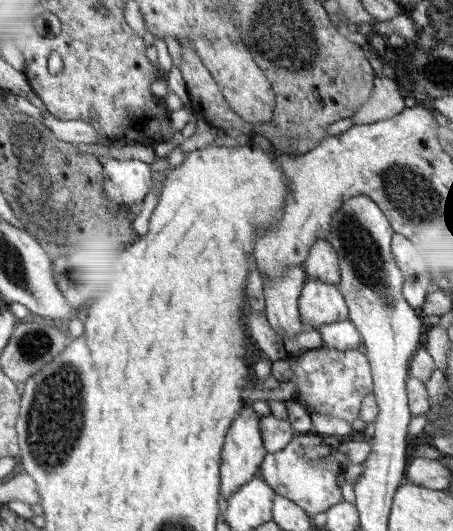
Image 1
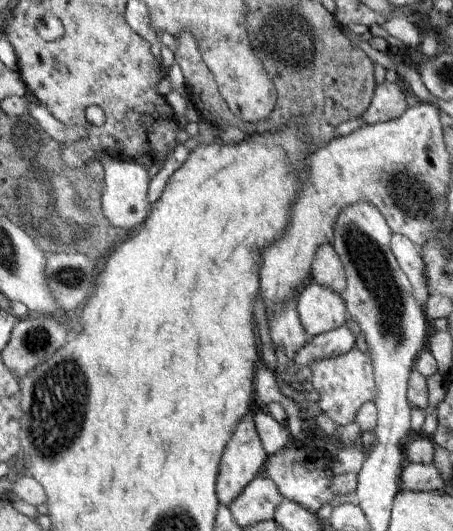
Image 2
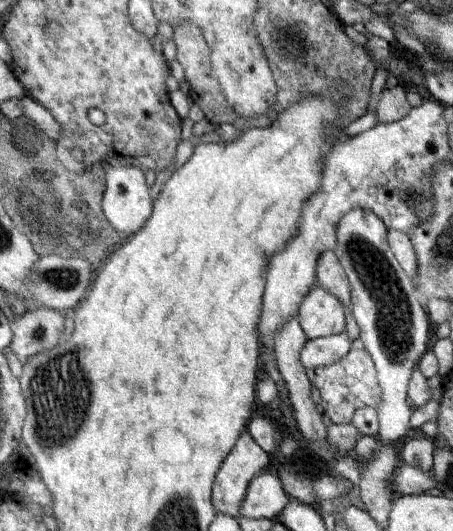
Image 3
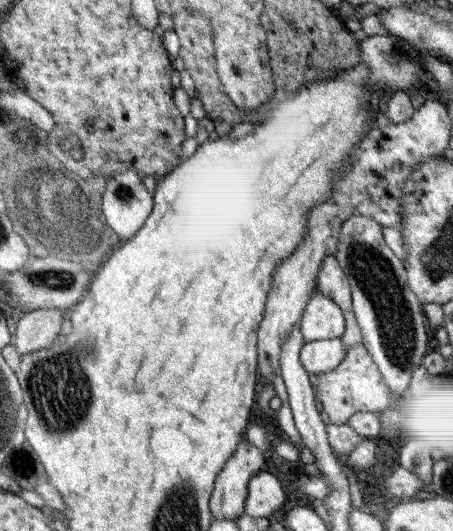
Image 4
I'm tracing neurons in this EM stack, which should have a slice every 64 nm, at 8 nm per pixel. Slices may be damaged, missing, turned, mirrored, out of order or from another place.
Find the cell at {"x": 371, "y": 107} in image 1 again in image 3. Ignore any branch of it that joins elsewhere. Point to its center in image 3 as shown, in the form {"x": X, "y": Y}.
{"x": 391, "y": 104}

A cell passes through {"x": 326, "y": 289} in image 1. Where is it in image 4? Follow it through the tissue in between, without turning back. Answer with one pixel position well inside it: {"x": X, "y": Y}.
{"x": 321, "y": 320}

